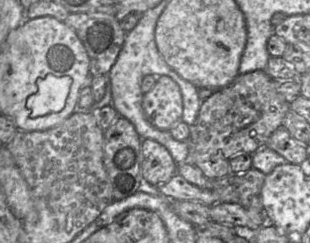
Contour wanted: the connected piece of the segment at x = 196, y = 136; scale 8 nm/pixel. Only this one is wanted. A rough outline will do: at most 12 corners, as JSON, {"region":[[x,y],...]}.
{"region":[[265,70],[202,101],[185,162],[254,154],[291,104]]}

